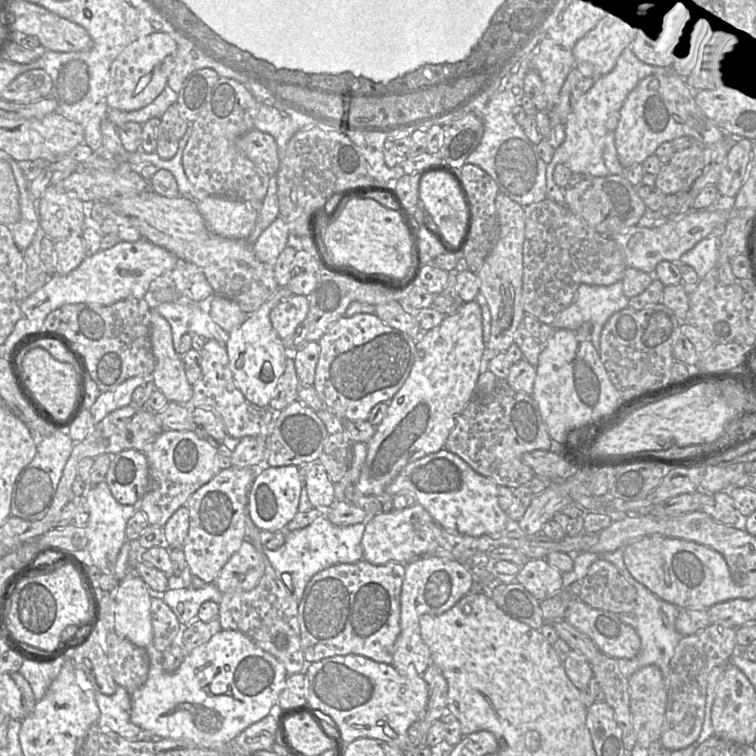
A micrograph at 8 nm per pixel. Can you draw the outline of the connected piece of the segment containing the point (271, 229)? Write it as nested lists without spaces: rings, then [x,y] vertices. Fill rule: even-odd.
[[[277,217],[252,246],[255,257],[260,262],[274,267],[278,256],[287,246],[289,234],[285,221],[281,217]]]

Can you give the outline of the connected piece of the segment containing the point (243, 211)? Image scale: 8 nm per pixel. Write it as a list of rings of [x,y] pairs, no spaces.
[[[208,196],[196,202],[207,229],[216,235],[246,240],[254,228],[257,210],[243,201]]]

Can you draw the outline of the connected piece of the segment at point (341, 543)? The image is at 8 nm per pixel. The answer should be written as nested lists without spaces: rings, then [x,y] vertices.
[[[320,517],[302,529],[285,531],[285,543],[276,550],[265,549],[264,556],[299,603],[306,585],[315,574],[336,564],[356,563],[363,559],[361,541],[365,528],[366,522],[341,527],[326,517]]]

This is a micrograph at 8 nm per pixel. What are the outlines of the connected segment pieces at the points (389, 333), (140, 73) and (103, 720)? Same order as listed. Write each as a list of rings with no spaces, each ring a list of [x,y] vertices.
[[[360,313],[343,316],[318,341],[320,355],[313,387],[327,409],[340,419],[367,421],[372,408],[380,402],[389,402],[409,376],[417,340],[385,324],[377,315]]]
[[[152,33],[129,44],[114,59],[110,67],[107,93],[109,109],[121,111],[139,110],[151,102],[167,85],[176,61],[177,45],[166,33]]]
[[[122,686],[112,695],[95,693],[95,701],[100,710],[97,724],[105,729],[112,730],[129,741],[137,741],[136,738],[142,730],[133,724],[131,715],[131,695]]]

